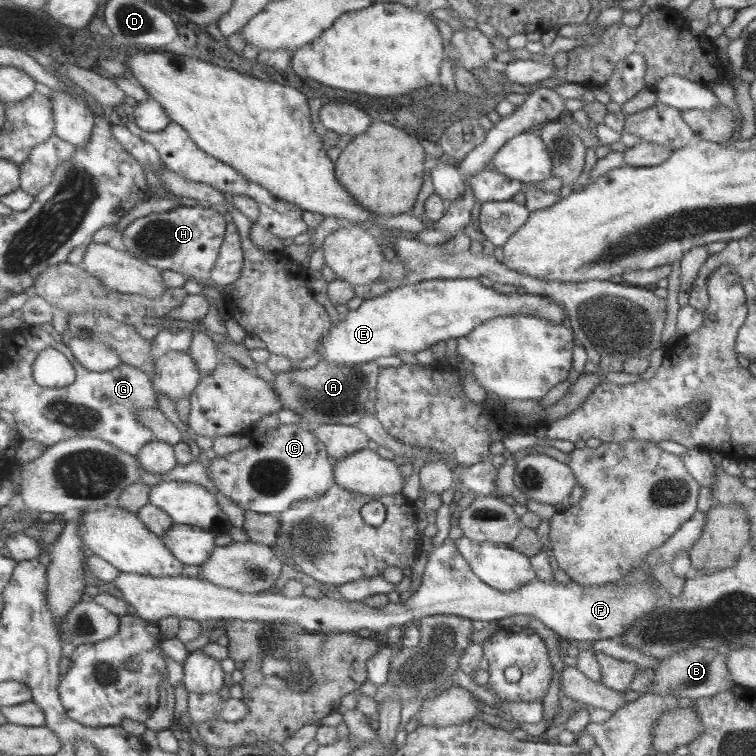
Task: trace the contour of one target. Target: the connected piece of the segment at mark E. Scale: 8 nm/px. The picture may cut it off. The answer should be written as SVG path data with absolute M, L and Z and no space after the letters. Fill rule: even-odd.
M424 277L422 281L401 285L371 300L363 299L360 307L341 317L340 322L319 342L320 360L353 366L399 351L415 354L438 342L459 339L475 326L509 314L526 314L553 324L567 323L563 309L542 297L519 291L512 296L497 294L492 288L482 286L476 278L428 280Z

